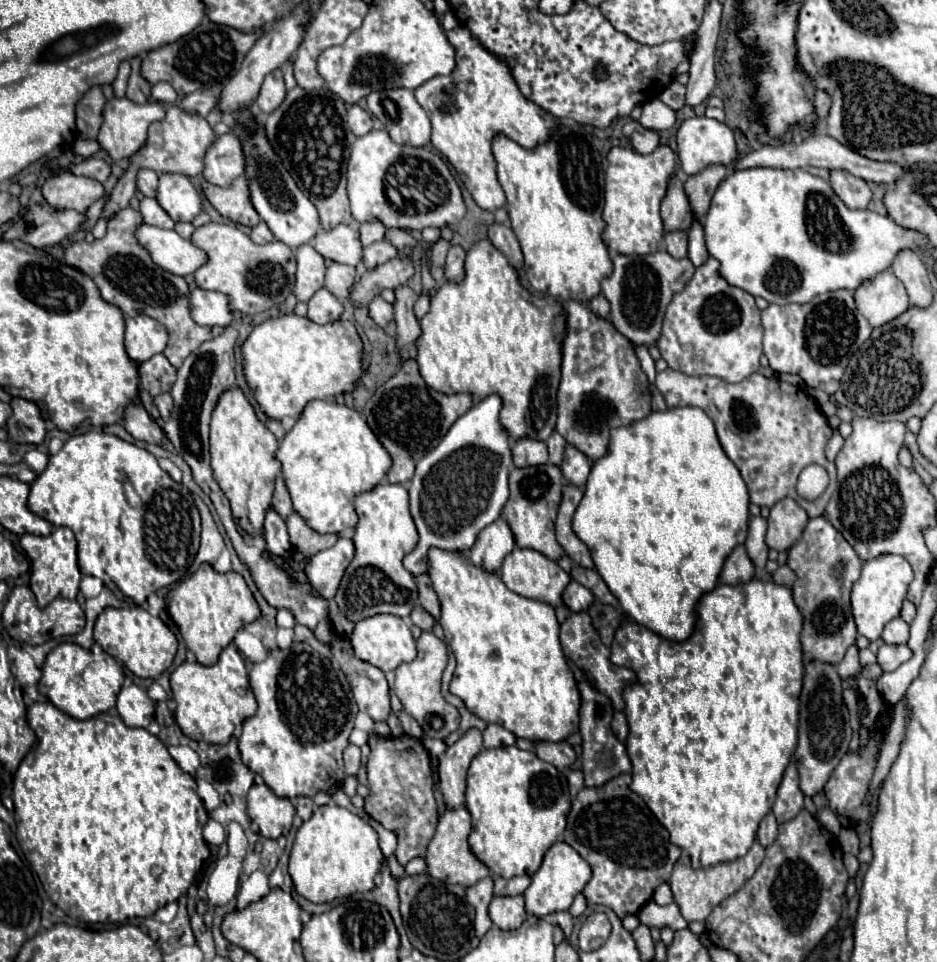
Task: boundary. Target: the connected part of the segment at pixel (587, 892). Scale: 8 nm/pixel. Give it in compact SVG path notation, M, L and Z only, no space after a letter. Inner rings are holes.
M622 774L604 786L584 786L572 802L564 832L564 842L592 866L592 880L582 894L590 904L612 908L618 918L636 914L652 898L656 886L670 878L682 852L670 842L668 830L656 820L644 800L630 790L630 782L630 774Z

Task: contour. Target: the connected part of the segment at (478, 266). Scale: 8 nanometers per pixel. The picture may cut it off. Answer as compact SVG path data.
M480 240L476 242L468 252L466 252L466 264L464 264L466 276L462 282L446 282L442 284L436 294L430 298L430 310L428 314L420 320L420 328L422 334L416 340L416 360L420 366L420 374L426 380L426 384L442 394L458 394L458 392L470 392L474 398L484 398L490 394L500 394L504 400L502 412L500 412L500 420L504 424L504 428L510 432L510 436L514 438L536 438L536 440L546 440L554 426L556 426L556 392L558 392L558 384L560 384L560 366L562 366L562 342L566 338L566 320L568 314L564 310L564 306L560 304L560 300L548 298L548 296L540 296L540 294L532 294L528 288L524 288L520 284L520 274L518 270L508 262L506 254L500 252L490 240Z

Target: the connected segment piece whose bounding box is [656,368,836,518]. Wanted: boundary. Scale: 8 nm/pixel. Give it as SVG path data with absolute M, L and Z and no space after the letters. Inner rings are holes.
M672 368L656 374L656 388L670 408L698 406L712 418L726 456L736 464L748 486L752 504L770 508L780 498L790 496L810 518L822 516L836 484L836 466L828 462L824 454L832 428L804 390L758 372L738 384L726 384L714 376L686 376ZM806 464L820 464L830 476L828 488L816 500L806 500L796 492L796 478Z

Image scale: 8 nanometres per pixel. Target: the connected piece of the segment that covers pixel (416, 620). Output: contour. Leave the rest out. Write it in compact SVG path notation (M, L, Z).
M418 604L410 612L410 620L412 620L412 624L416 624L422 630L432 630L432 624L434 624L434 618Z

